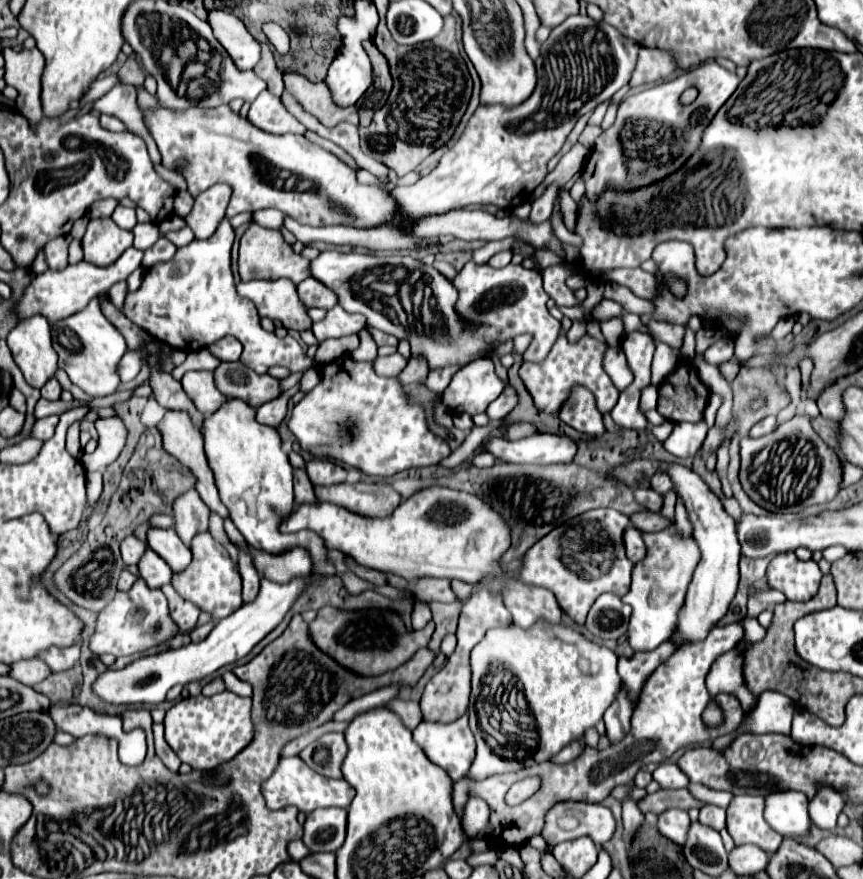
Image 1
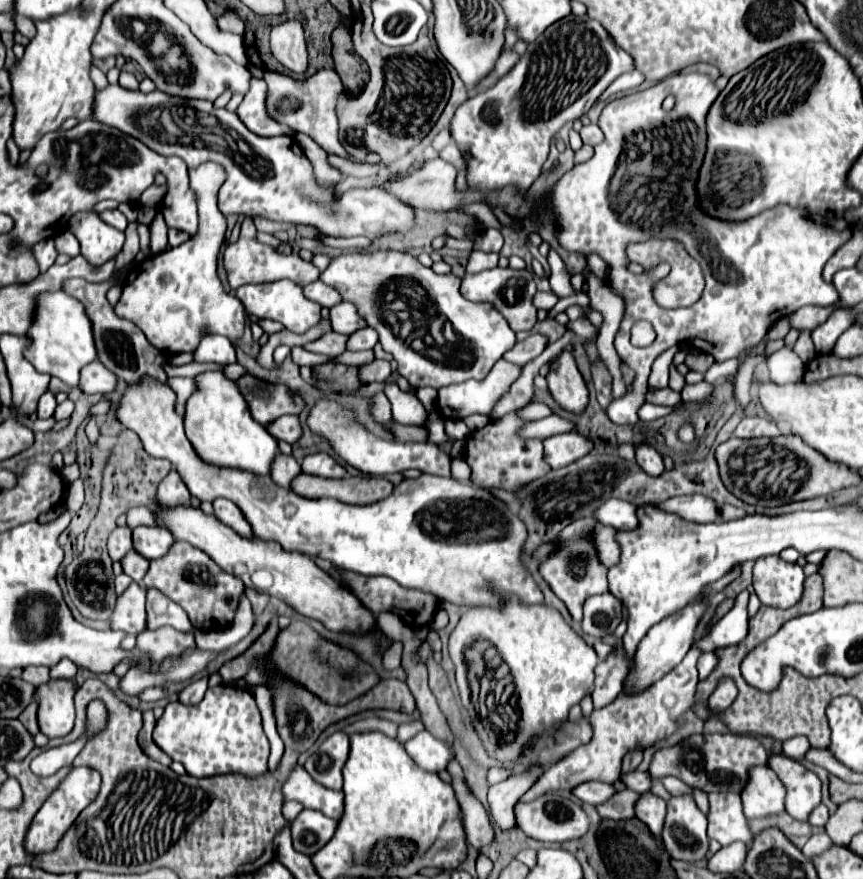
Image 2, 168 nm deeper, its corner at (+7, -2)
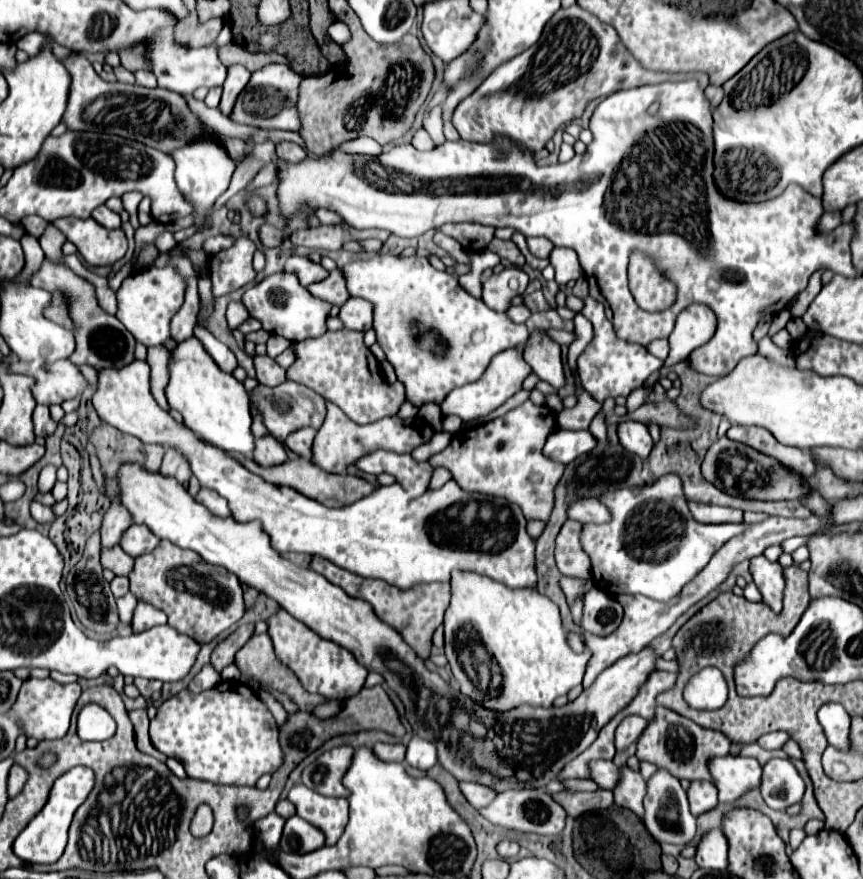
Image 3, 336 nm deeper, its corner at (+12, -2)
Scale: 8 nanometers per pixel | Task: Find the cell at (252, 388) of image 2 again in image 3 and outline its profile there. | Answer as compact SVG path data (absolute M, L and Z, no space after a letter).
M285 381L277 387L267 387L267 385L257 385L249 393L251 403L257 407L265 427L269 433L277 439L285 439L293 429L299 429L301 425L309 425L313 429L321 427L321 421L325 419L325 403L323 397L317 395L313 389L307 389L305 385L297 385L295 381Z

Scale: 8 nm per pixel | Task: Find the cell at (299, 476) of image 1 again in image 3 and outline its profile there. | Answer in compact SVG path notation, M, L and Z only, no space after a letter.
M267 435L267 437L257 439L257 453L253 453L253 459L261 467L273 467L273 465L285 463L287 453L285 453L283 443L279 443L273 435Z

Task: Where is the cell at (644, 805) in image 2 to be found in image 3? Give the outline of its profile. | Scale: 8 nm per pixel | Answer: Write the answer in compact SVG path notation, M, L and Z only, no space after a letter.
M623 767L623 779L621 785L617 785L615 793L615 805L631 809L639 819L643 819L645 809L643 809L643 797L647 793L647 783L643 777L629 767Z

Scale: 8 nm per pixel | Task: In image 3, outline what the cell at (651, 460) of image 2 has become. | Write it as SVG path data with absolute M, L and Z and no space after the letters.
M625 421L625 423L619 425L617 435L619 435L621 445L629 453L639 455L641 459L649 457L649 453L653 449L653 439L651 439L651 435L649 435L649 431L647 431L645 425L641 425L637 421Z

